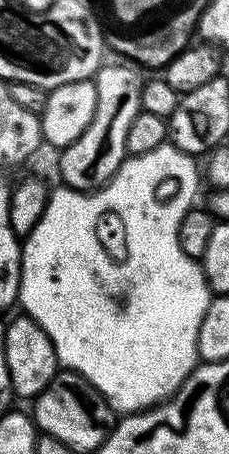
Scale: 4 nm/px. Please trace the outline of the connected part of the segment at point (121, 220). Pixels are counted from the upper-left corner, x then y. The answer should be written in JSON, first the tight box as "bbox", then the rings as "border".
{"bbox":[17,144,212,416],"border":[[[167,144],[160,148],[152,148],[152,152],[144,152],[143,154],[135,154],[127,157],[125,162],[115,171],[111,178],[107,179],[103,185],[92,191],[85,190],[71,190],[69,188],[55,189],[51,193],[48,204],[44,208],[44,216],[40,216],[40,220],[36,224],[36,228],[32,228],[30,234],[25,235],[24,241],[21,243],[22,248],[22,274],[18,277],[18,300],[17,305],[22,306],[21,313],[27,318],[36,320],[36,324],[40,324],[40,328],[44,328],[44,332],[48,332],[48,336],[52,340],[52,344],[56,348],[56,356],[59,363],[67,370],[73,370],[75,374],[87,378],[95,388],[104,396],[104,400],[109,404],[115,412],[119,415],[125,416],[127,414],[137,414],[143,410],[149,410],[158,405],[159,402],[165,402],[166,399],[171,398],[174,393],[179,390],[184,384],[184,380],[194,371],[195,366],[199,365],[200,359],[198,357],[198,333],[200,332],[200,324],[204,320],[204,312],[208,312],[208,304],[212,297],[210,283],[206,280],[206,271],[195,259],[188,256],[188,252],[184,252],[184,248],[180,248],[180,220],[184,220],[184,212],[188,212],[194,205],[194,193],[198,190],[198,174],[200,178],[200,166],[197,166],[195,155],[185,154],[179,146]]]}

